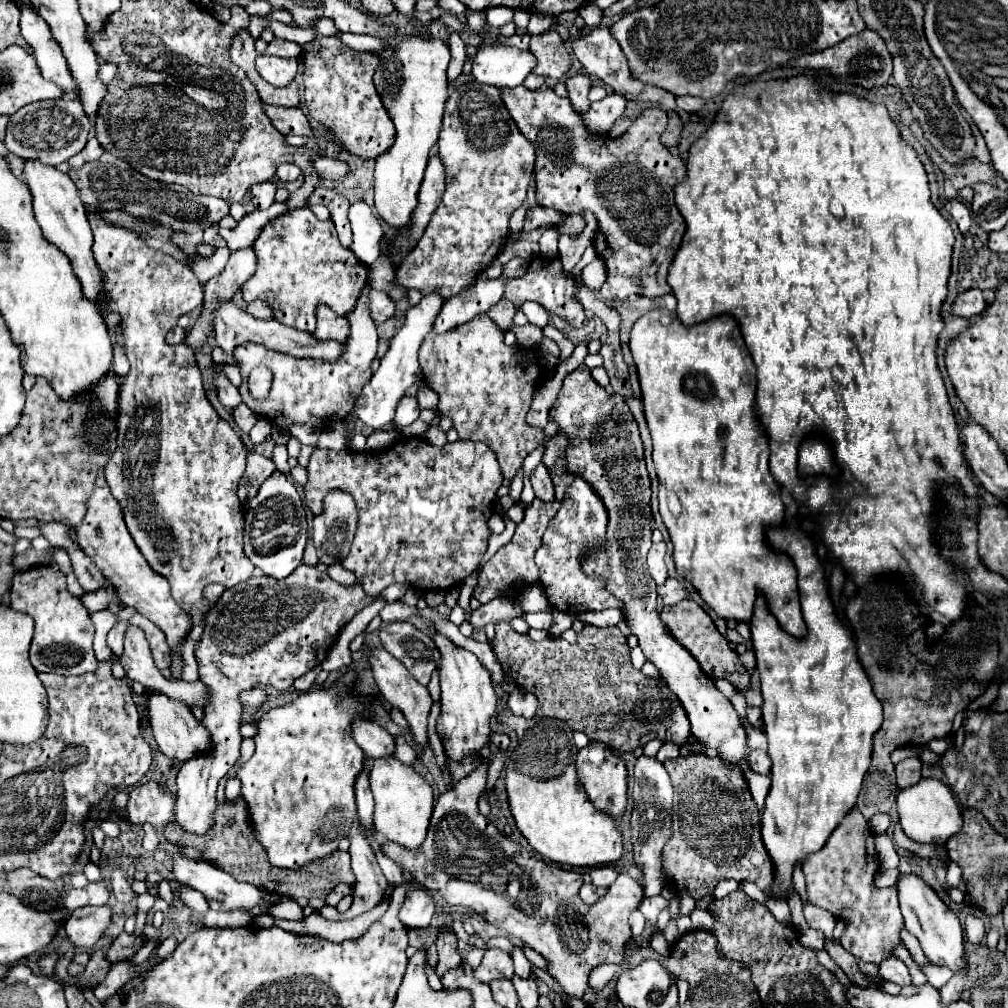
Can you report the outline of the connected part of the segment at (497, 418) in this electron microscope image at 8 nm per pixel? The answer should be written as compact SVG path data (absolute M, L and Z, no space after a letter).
M477 315L473 321L459 325L443 335L429 333L425 341L421 343L419 349L419 363L423 369L423 381L439 395L439 415L451 417L453 427L459 433L461 441L481 441L493 449L497 455L501 473L507 481L511 481L517 471L523 465L523 459L535 451L537 447L545 447L543 455L543 465L547 469L553 469L559 459L565 457L565 433L555 433L555 435L545 435L543 429L533 427L527 423L527 411L533 403L533 395L541 381L545 379L545 367L541 367L539 353L541 349L523 349L517 343L515 345L505 345L503 343L503 331L487 317L487 315Z

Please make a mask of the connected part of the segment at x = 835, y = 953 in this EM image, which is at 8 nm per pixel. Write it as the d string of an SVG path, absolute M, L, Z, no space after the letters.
M825 939L825 951L831 955L831 959L845 971L845 975L851 981L857 981L857 985L865 985L865 987L877 987L873 981L869 981L869 977L865 977L865 973L861 973L859 969L859 959L853 957L849 951L845 951L841 947L839 941L829 941Z

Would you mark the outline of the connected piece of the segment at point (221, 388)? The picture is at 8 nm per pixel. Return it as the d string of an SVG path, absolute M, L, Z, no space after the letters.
M219 373L219 377L217 377L217 395L223 405L237 407L241 403L241 395L239 395L237 387L227 377L223 377L223 373Z

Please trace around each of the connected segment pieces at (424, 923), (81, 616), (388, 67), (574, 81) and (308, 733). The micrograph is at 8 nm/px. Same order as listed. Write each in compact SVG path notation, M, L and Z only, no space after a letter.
M415 889L405 899L399 919L401 919L401 923L405 923L411 929L425 929L425 927L429 927L433 913L435 913L433 899L423 889Z
M35 567L17 573L11 587L9 607L19 613L27 613L35 621L35 633L31 641L31 665L39 673L57 675L83 675L97 669L93 653L93 623L83 603L67 591L65 575L51 567Z
M411 35L411 37L403 37L399 41L399 49L397 49L397 45L393 45L391 49L379 53L379 67L375 69L373 79L375 79L377 91L381 93L383 105L397 129L395 143L389 147L387 153L383 153L381 157L375 159L375 209L377 209L377 215L389 227L395 227L395 229L405 227L417 205L417 191L423 181L423 173L425 173L425 167L429 161L429 151L439 139L443 109L445 109L445 101L449 97L447 75L445 75L447 65L449 65L449 47L441 39L423 39L423 37Z
M585 75L569 77L569 79L565 81L565 87L567 87L567 97L569 97L571 103L573 103L573 109L575 109L579 115L583 115L585 109L589 109L589 105L591 105L589 99L587 99L587 93L589 93L589 89L591 89L589 77L585 77Z
M347 673L335 689L301 693L295 701L269 709L257 721L257 735L253 737L255 753L237 771L237 777L241 781L241 797L247 805L255 841L263 845L271 865L299 869L313 859L337 851L339 841L347 835L353 823L353 815L357 811L353 783L355 775L363 767L365 755L351 737L351 717L355 707L359 711L359 705L351 699L353 681L355 673Z

